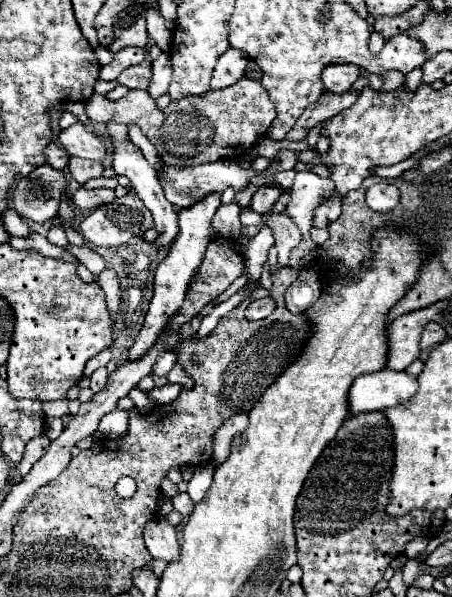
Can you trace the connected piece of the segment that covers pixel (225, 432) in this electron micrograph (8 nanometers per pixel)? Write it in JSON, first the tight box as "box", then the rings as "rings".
{"box":[213,414,247,466],"rings":[[[235,414],[229,420],[225,420],[213,434],[213,462],[215,466],[223,464],[229,456],[229,446],[237,434],[241,434],[247,428],[247,414]]]}

